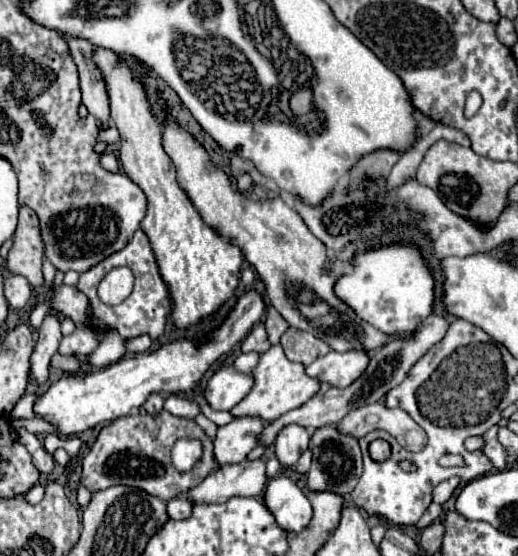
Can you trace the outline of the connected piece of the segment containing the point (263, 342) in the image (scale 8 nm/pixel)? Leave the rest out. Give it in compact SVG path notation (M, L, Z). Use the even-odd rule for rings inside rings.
M256 324L252 328L252 332L246 336L246 342L242 342L242 352L266 352L270 348L270 342L266 338L266 330L264 324Z

